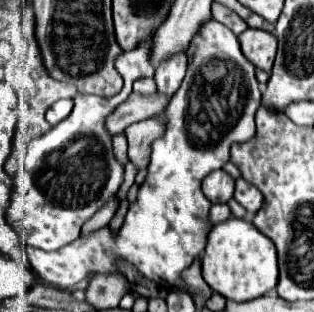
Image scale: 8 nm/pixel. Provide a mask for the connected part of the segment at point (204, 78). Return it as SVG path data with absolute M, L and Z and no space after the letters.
M211 20L211 24L207 24L207 28L199 32L199 36L195 36L191 48L187 50L187 58L189 58L189 66L179 92L175 92L167 108L155 116L157 120L163 122L165 132L151 144L151 164L147 168L145 182L139 186L137 200L131 202L123 226L119 228L117 234L111 234L109 226L103 226L57 252L45 252L27 246L31 268L43 282L59 290L67 290L67 288L71 290L79 282L89 280L95 274L103 274L103 276L121 274L119 264L131 264L139 270L141 276L153 280L165 290L173 290L173 288L185 292L189 290L189 286L181 278L181 272L191 266L197 254L203 252L211 228L211 224L207 222L211 202L201 192L201 182L207 174L211 174L217 168L223 168L229 162L229 148L233 142L247 142L255 136L257 132L255 112L261 106L261 92L259 92L259 82L255 78L255 66L243 56L239 38L217 20Z

